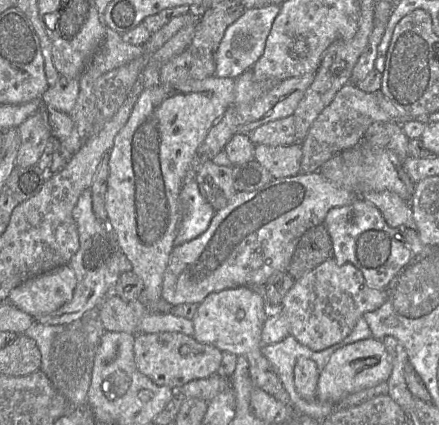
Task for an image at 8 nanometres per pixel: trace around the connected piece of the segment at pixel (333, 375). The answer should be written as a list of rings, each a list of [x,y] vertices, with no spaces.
[[[371,337],[356,341],[336,350],[319,372],[316,399],[336,404],[347,395],[386,382],[391,372],[392,363],[381,339]]]

